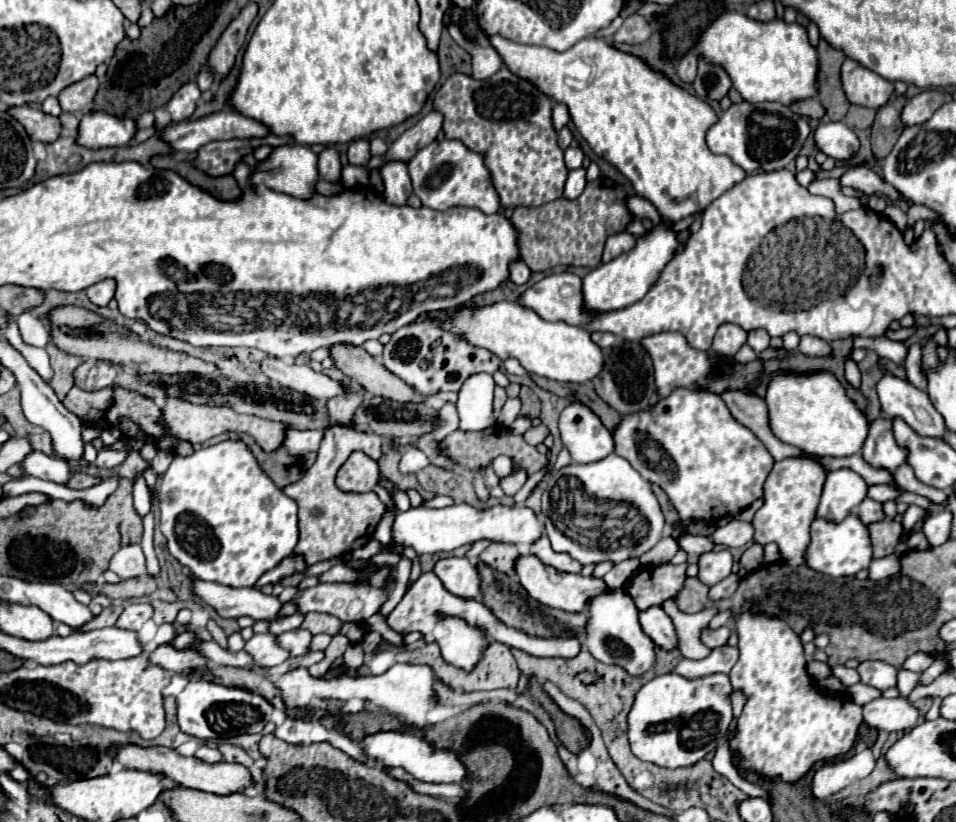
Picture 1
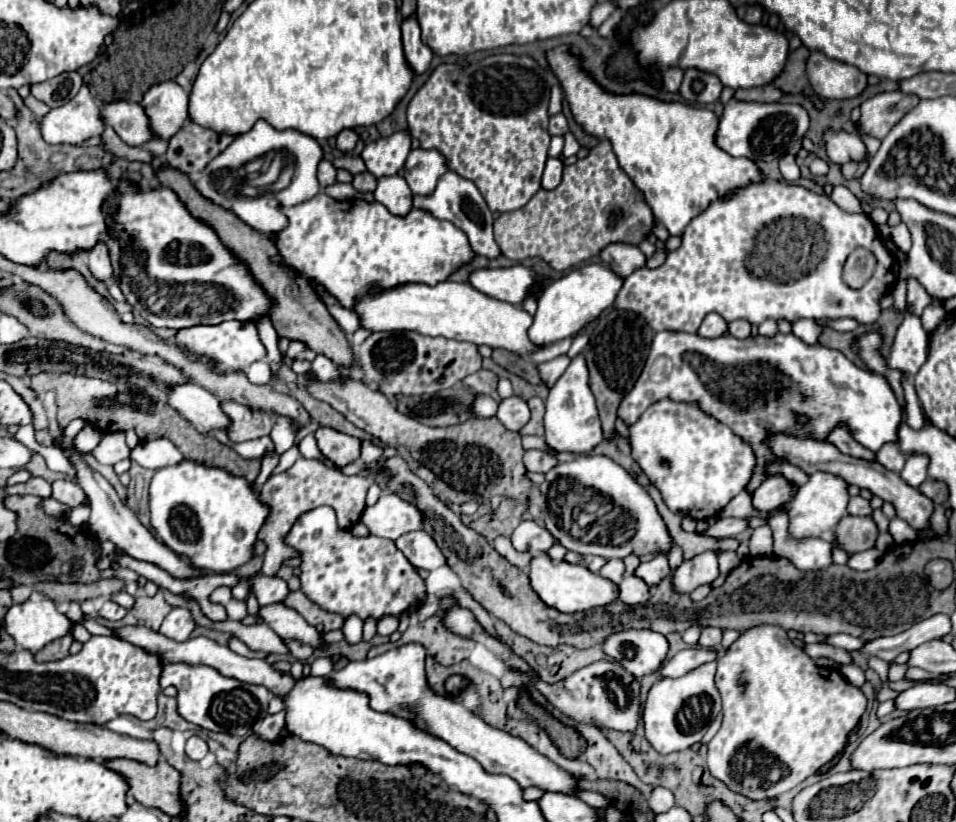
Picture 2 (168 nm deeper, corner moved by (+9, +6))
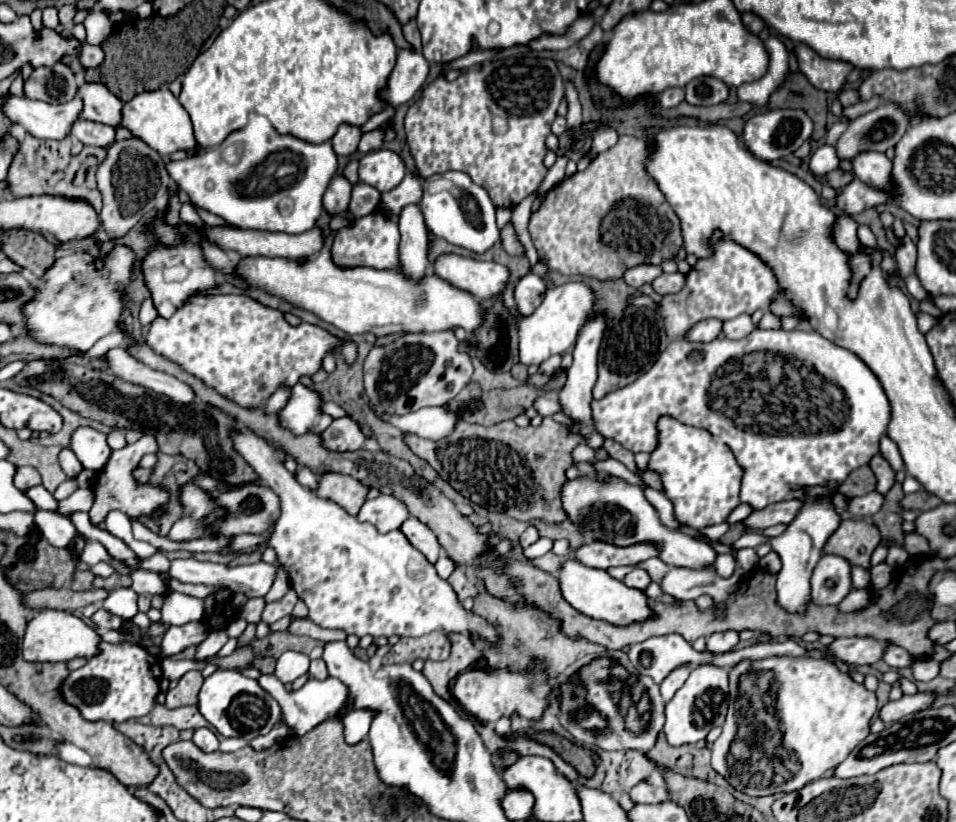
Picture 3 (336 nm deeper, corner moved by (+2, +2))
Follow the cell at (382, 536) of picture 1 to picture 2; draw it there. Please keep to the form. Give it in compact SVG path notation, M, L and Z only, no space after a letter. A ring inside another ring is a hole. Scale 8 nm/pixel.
M320 427L314 433L320 451L330 457L338 467L344 467L360 457L360 439L336 431L332 427Z

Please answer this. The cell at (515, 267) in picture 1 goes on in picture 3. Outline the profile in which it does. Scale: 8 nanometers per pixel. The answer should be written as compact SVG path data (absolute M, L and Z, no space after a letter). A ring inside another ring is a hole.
M447 171L425 179L425 191L421 199L421 211L425 211L425 225L429 231L453 245L465 247L477 255L485 253L499 241L499 227L495 223L495 207L483 187L463 171Z

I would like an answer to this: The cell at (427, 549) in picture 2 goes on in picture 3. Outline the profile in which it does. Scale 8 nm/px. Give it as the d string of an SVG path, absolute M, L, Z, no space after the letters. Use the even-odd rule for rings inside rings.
M409 517L403 525L401 525L401 531L403 535L409 539L409 543L419 549L429 563L435 563L439 559L439 543L437 543L437 537L433 535L433 531L429 527L425 527L425 523L421 523L419 519L413 519Z

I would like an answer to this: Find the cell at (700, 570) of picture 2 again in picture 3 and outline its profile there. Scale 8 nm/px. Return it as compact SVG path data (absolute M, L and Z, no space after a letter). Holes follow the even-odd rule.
M713 565L701 569L685 569L685 567L671 567L667 575L661 579L663 593L687 601L697 599L699 595L707 593L715 599L717 607L721 609L725 599L737 589L737 585L729 585L723 577L717 575Z

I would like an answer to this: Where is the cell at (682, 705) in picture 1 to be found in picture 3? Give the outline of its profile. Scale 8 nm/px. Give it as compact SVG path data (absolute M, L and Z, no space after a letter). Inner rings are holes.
M701 665L695 667L685 681L685 685L673 695L673 699L665 705L665 739L671 747L695 745L707 737L713 727L721 727L727 715L729 705L729 685L727 671L717 665Z

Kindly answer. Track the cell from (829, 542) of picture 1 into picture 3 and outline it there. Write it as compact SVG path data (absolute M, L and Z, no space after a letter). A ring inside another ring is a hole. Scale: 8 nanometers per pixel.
M853 567L851 569L851 579L853 579L853 587L857 589L865 589L869 587L869 569L863 569L863 567Z

